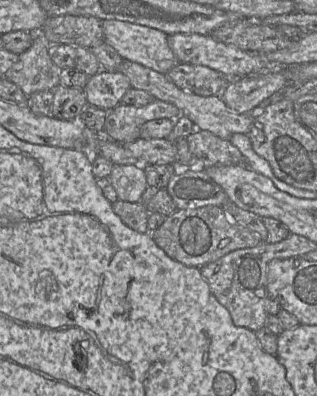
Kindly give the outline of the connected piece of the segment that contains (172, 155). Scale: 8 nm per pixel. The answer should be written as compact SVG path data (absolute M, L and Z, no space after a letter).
M139 138L123 145L132 156L144 164L174 164L177 161L177 149L167 138Z

